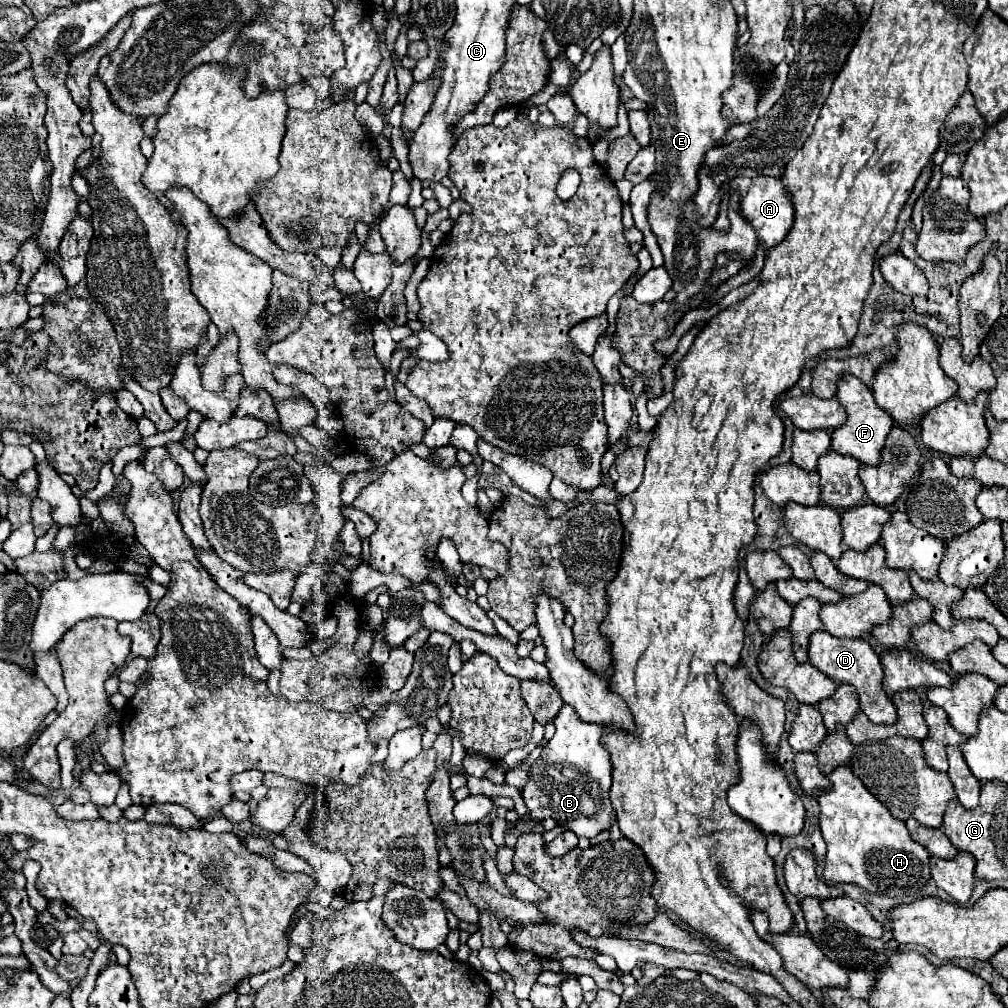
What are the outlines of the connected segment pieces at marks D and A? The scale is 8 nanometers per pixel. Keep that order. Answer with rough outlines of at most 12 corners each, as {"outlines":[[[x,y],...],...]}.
{"outlines":[[[827,631],[809,637],[809,663],[849,683],[873,723],[897,713],[881,681],[879,655],[865,639]],[[779,177],[753,179],[741,215],[765,251],[783,241],[793,203]]]}

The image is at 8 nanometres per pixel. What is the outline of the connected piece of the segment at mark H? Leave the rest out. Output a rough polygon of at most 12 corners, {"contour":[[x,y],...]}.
{"contour":[[847,765],[817,795],[823,877],[899,897],[929,853]]}

